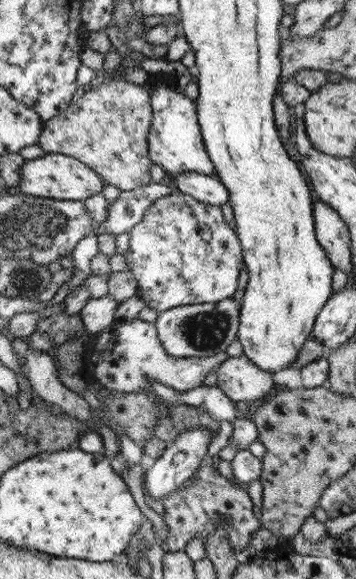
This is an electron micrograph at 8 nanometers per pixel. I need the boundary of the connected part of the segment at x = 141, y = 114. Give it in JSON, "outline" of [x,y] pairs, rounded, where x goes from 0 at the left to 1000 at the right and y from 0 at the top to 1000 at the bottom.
{"outline":[[[329,130],[289,131],[278,147],[199,173],[199,181],[177,195],[124,209],[110,242],[126,266],[166,266],[205,271],[256,292],[284,311],[337,330],[368,330],[385,323],[427,316],[419,304],[424,278],[413,266],[413,223],[424,209],[421,171],[416,157],[390,145],[360,142]]]}

